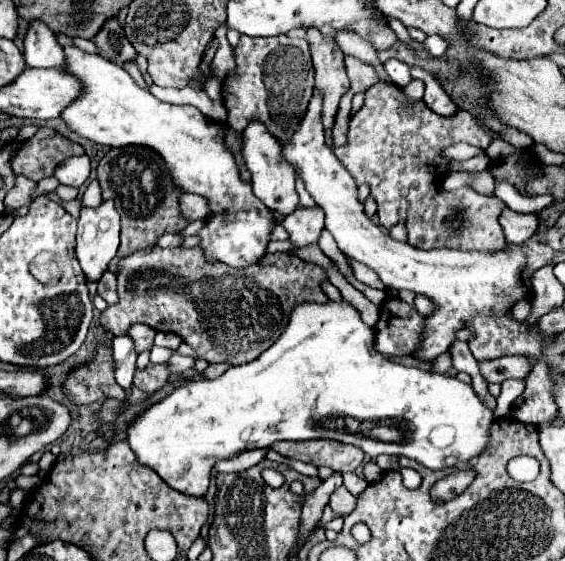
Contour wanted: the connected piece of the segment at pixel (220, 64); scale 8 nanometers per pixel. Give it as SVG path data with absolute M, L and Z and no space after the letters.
M222 24L218 30L216 30L216 42L218 42L218 50L216 50L216 56L212 60L212 68L214 68L214 76L218 82L224 82L228 78L228 74L234 70L234 54L232 54L232 46L228 44L226 40L226 26Z

